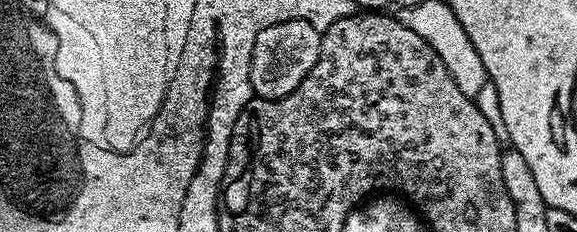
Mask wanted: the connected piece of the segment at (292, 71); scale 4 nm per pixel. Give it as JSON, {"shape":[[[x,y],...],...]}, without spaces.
{"shape":[[[283,21],[279,25],[271,25],[255,37],[255,49],[251,49],[251,73],[249,80],[253,86],[254,96],[258,99],[282,99],[293,92],[296,87],[311,73],[315,61],[319,61],[322,32],[316,31],[307,21]]]}

